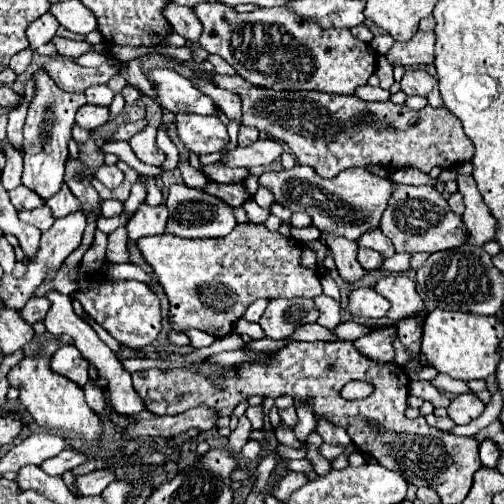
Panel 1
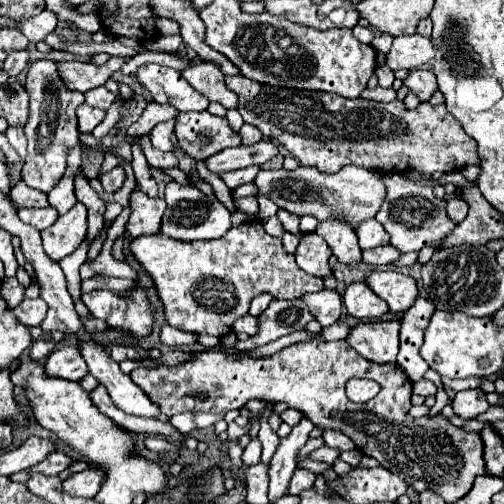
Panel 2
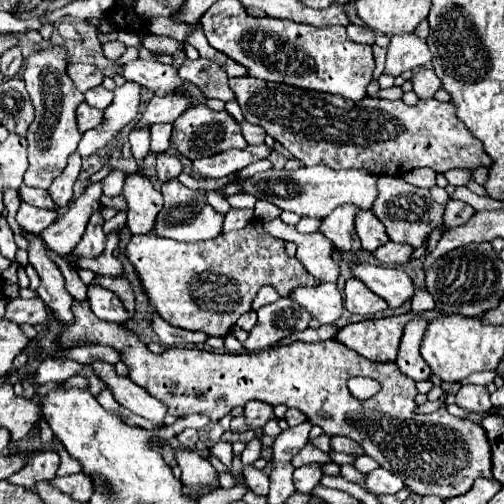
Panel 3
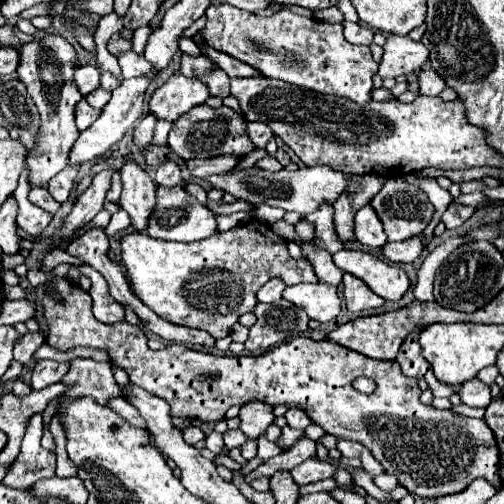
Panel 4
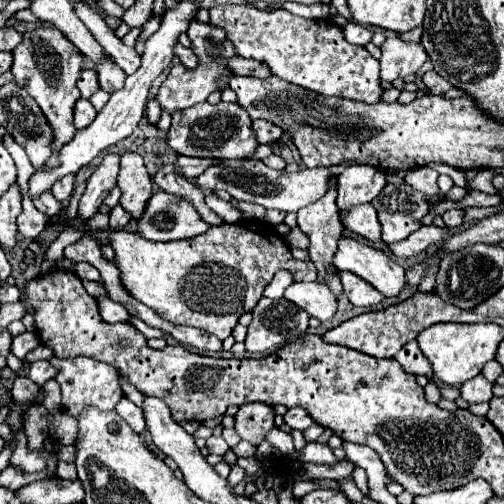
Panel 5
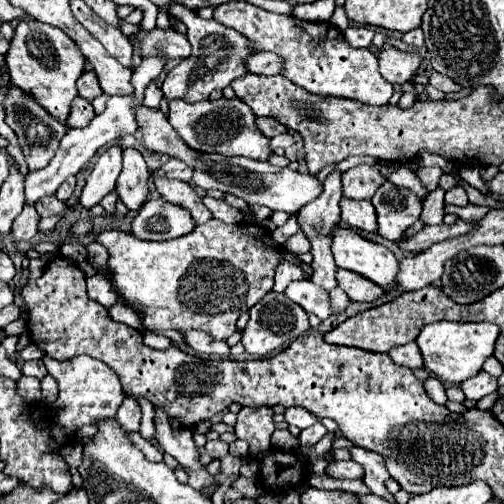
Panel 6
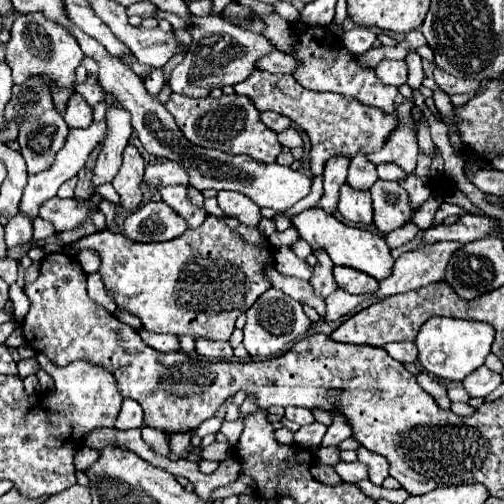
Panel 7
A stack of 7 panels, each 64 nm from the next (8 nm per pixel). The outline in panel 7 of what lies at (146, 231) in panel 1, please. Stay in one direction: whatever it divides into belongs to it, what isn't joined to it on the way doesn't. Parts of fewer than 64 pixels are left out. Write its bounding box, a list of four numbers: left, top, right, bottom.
[112,144,146,210]

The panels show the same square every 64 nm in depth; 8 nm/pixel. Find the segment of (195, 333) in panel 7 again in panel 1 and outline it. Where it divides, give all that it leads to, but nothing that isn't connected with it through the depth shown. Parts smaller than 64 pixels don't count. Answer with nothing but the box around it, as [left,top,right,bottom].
[136,224,322,338]

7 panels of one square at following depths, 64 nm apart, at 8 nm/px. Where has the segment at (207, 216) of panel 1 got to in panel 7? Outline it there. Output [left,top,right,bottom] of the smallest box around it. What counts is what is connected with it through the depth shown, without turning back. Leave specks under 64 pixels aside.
[124,200,186,242]

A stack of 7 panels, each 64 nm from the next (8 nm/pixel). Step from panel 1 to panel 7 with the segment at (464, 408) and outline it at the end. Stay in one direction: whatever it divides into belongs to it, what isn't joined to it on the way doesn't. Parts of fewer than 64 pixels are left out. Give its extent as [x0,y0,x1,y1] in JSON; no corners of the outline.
[462,366,502,398]

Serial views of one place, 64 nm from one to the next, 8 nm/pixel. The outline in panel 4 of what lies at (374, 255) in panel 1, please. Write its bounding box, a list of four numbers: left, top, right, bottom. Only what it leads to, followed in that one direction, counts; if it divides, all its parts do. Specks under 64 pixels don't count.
[382,236,424,262]

